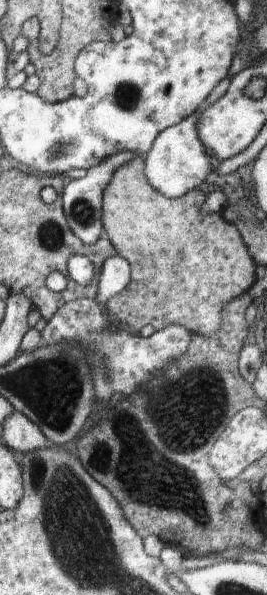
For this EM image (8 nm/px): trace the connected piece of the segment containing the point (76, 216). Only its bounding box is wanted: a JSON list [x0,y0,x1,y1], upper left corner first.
[62,151,137,244]

